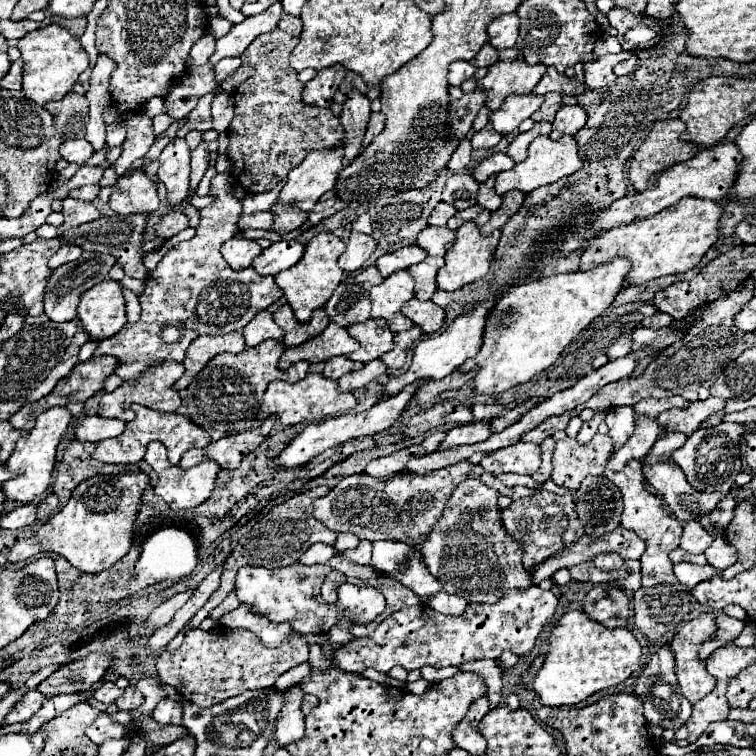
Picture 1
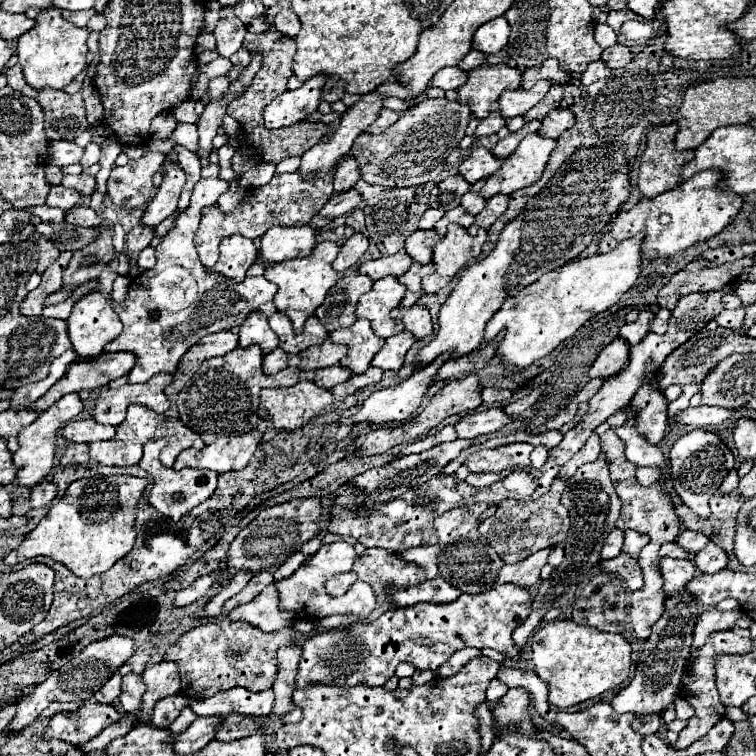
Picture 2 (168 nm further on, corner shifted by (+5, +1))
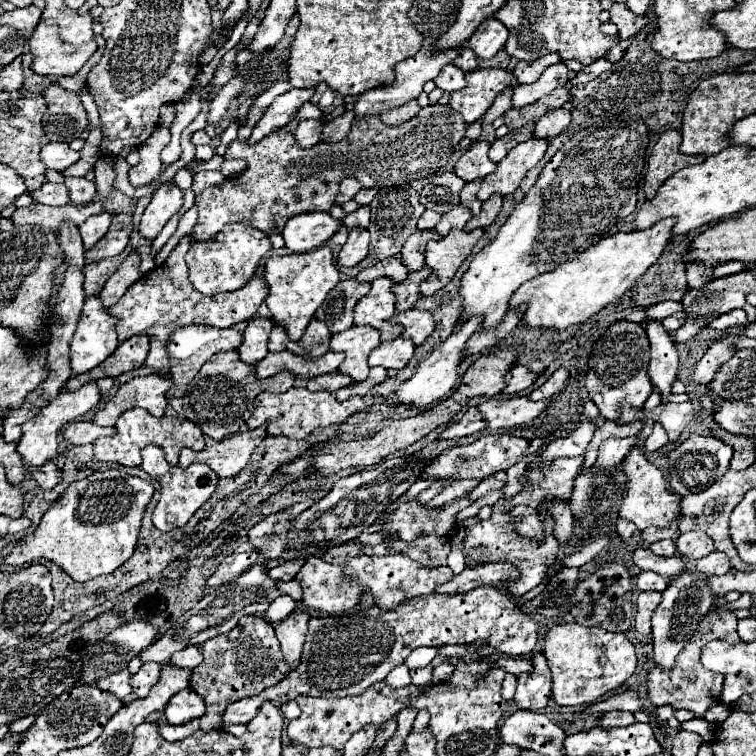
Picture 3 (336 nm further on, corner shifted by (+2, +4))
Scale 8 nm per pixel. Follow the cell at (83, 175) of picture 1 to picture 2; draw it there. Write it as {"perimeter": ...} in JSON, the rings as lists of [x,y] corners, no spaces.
{"perimeter":[[[80,174],[80,176],[64,176],[62,178],[62,186],[66,188],[76,188],[80,194],[92,194],[94,188],[96,188],[96,178],[94,176],[86,176],[86,174]]]}

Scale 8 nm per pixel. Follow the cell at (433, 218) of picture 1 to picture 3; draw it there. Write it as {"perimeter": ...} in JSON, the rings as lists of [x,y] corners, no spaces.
{"perimeter":[[[425,211],[417,223],[417,229],[433,229],[441,219],[441,213],[435,213],[435,211]]]}

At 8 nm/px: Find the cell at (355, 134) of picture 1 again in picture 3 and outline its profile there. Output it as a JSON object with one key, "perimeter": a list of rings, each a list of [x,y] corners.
{"perimeter":[[[353,177],[343,179],[341,185],[339,185],[339,193],[335,197],[335,203],[337,205],[343,205],[345,201],[351,201],[359,189],[361,189],[361,183],[357,179],[353,179]]]}

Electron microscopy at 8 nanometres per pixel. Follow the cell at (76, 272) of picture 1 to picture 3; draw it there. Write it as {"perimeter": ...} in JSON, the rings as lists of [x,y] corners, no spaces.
{"perimeter":[[[125,213],[115,215],[109,233],[93,249],[89,249],[85,257],[93,263],[123,253],[123,249],[129,245],[131,231],[133,231],[133,215],[125,215]]]}

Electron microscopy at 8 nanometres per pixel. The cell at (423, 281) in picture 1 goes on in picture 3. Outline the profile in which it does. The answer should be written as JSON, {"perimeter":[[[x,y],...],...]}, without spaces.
{"perimeter":[[[423,267],[421,271],[415,271],[415,273],[409,273],[407,279],[403,283],[395,283],[393,285],[393,293],[397,297],[397,311],[407,311],[407,309],[413,309],[415,301],[421,297],[419,293],[419,283],[423,279],[427,279],[431,275],[431,269],[429,267]]]}

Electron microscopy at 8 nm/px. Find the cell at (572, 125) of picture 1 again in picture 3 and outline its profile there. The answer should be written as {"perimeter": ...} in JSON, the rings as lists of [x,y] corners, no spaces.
{"perimeter":[[[557,109],[557,111],[549,111],[545,113],[545,117],[541,117],[535,123],[535,139],[553,139],[557,137],[561,131],[565,131],[571,123],[571,113],[565,109]]]}

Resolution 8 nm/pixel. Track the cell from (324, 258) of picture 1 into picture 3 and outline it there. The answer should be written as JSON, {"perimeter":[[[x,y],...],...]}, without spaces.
{"perimeter":[[[319,247],[301,255],[283,255],[283,257],[269,257],[265,263],[263,275],[269,295],[265,299],[275,325],[283,327],[291,341],[301,337],[313,319],[317,307],[325,301],[327,293],[341,281],[339,269],[333,263],[333,255],[329,247]]]}

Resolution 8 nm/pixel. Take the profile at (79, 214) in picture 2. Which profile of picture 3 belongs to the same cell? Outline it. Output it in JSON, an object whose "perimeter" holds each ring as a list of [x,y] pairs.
{"perimeter":[[[99,213],[89,217],[85,223],[79,225],[79,233],[83,237],[83,245],[85,249],[91,249],[97,241],[101,241],[101,237],[107,233],[109,225],[111,225],[111,215],[109,213]]]}

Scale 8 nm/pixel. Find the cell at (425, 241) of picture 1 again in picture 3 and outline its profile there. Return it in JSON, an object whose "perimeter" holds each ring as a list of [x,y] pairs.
{"perimeter":[[[435,229],[427,231],[415,231],[401,249],[401,263],[407,267],[407,271],[417,271],[425,267],[425,245],[431,239],[441,239],[441,235]]]}

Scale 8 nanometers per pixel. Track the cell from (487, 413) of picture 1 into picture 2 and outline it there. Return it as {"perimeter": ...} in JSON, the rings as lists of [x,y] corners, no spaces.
{"perimeter":[[[484,388],[482,390],[482,400],[484,400],[484,404],[490,404],[490,406],[508,402],[510,396],[512,396],[510,390],[496,390],[496,388]]]}

